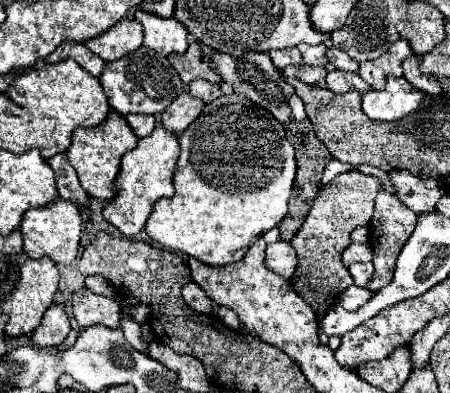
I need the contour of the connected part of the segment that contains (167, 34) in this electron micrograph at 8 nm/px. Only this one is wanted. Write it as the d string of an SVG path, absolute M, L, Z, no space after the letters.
M136 12L136 20L144 28L144 46L168 54L184 54L188 48L188 30L176 18L160 18L150 12Z

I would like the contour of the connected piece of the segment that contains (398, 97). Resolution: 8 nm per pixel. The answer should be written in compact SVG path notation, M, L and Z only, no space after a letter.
M390 76L384 90L370 90L362 94L362 110L372 120L400 120L416 112L426 100L426 94L414 90L406 78Z

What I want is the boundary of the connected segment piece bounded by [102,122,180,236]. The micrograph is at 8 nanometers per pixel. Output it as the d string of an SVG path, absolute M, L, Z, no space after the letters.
M160 122L158 126L152 130L150 136L140 138L138 146L130 152L126 152L122 156L122 168L120 174L116 178L116 186L118 186L118 196L104 208L104 218L114 224L124 236L136 236L150 212L156 200L164 198L164 196L172 196L174 194L174 186L172 186L172 176L174 176L174 168L176 168L176 160L180 154L180 144L178 144L178 136L168 132Z

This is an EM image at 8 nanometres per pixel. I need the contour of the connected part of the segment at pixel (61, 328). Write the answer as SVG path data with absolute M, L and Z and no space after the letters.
M54 304L46 310L42 324L32 332L32 344L38 348L56 348L70 332L70 322L64 306Z

